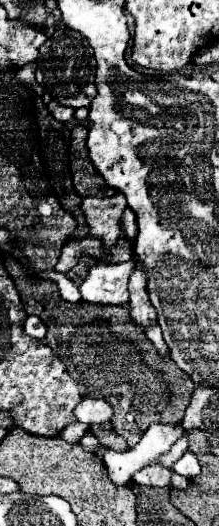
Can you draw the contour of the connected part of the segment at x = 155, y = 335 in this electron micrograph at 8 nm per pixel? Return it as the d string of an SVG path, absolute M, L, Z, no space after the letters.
M153 323L151 327L147 327L145 335L147 335L147 339L149 339L157 349L159 349L161 355L167 353L167 345L165 345L165 341L163 341L163 337L161 337L161 327L159 327L157 323Z

